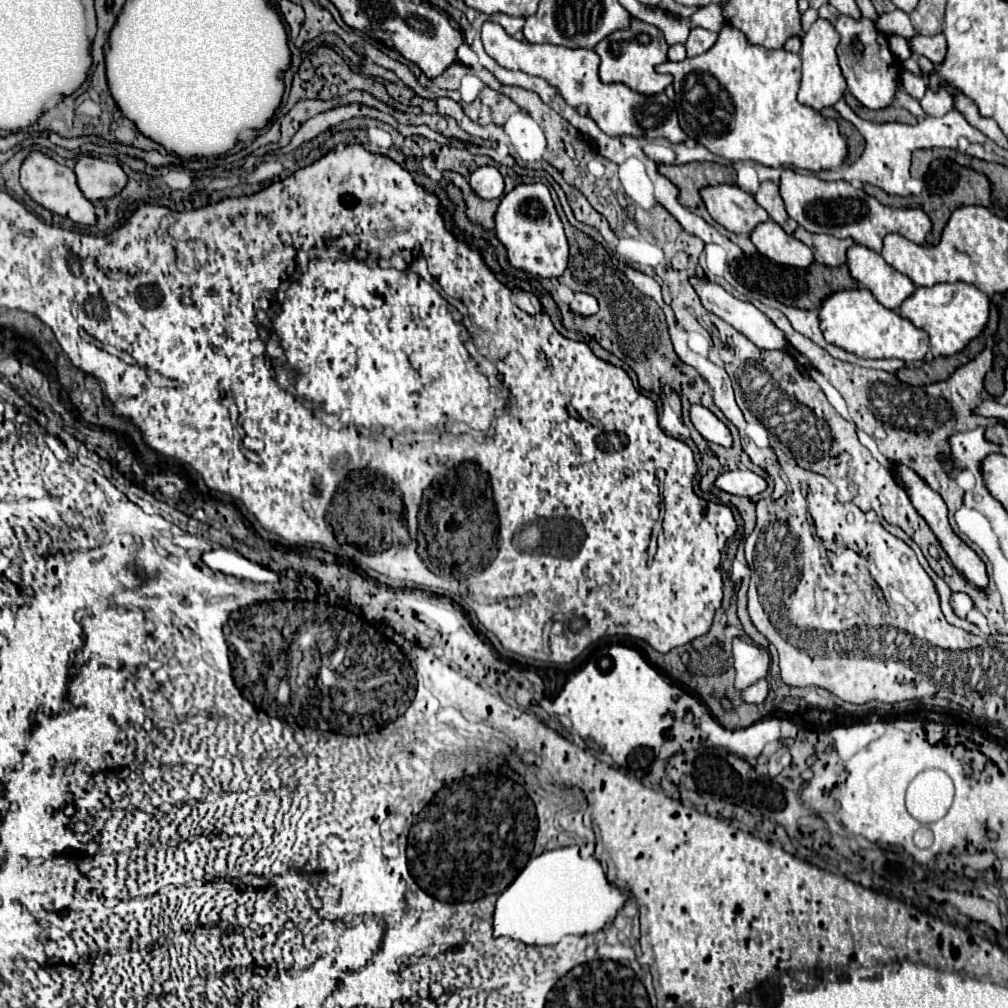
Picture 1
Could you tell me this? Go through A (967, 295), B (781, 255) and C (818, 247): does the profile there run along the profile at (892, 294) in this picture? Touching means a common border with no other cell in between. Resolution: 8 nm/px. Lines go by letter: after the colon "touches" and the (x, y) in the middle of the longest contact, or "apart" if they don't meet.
A: touches (906, 297)
B: apart
C: touches (846, 252)

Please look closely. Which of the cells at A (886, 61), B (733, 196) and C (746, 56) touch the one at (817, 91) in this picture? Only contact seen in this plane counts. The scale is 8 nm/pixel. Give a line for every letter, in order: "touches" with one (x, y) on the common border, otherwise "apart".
A: touches (837, 57)
B: apart
C: touches (799, 87)

